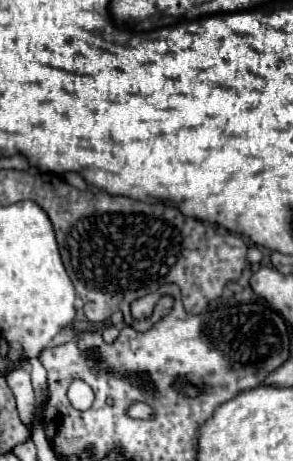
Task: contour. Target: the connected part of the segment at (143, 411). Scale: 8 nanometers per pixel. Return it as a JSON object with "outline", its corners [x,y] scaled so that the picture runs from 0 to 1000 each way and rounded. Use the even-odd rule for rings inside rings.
{"outline":[[[464,872],[464,876],[444,876],[444,885],[437,885],[437,902],[498,911],[498,907],[519,907],[519,902],[526,902],[526,889],[519,889],[519,881],[498,876],[498,872]]]}

